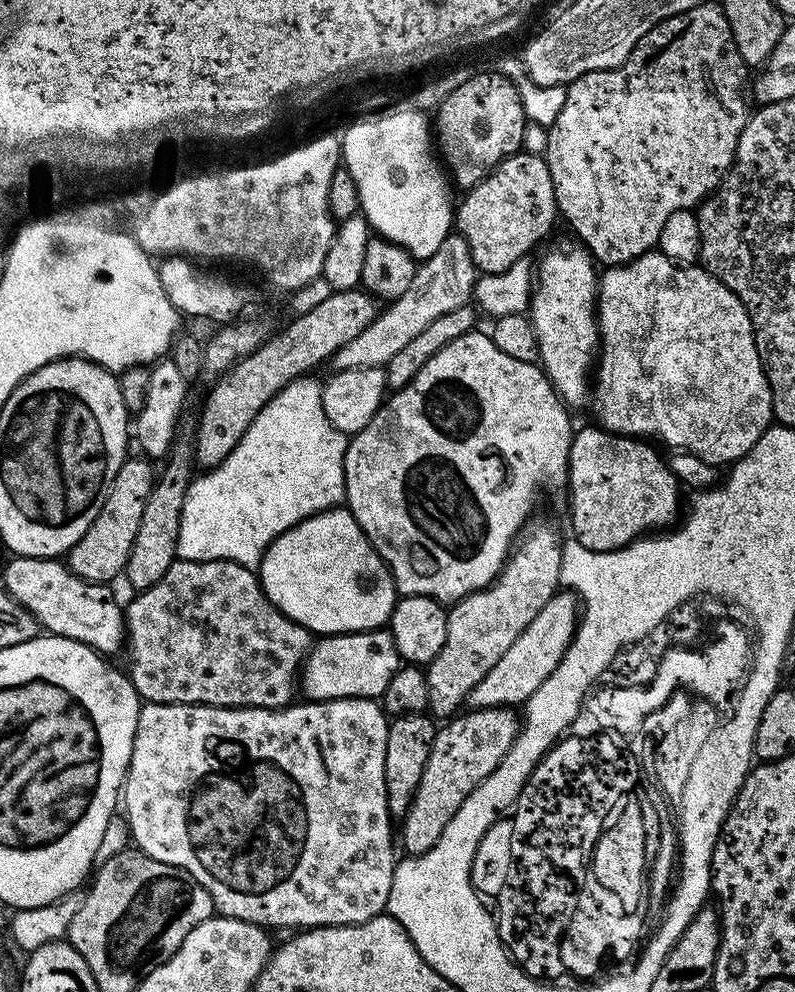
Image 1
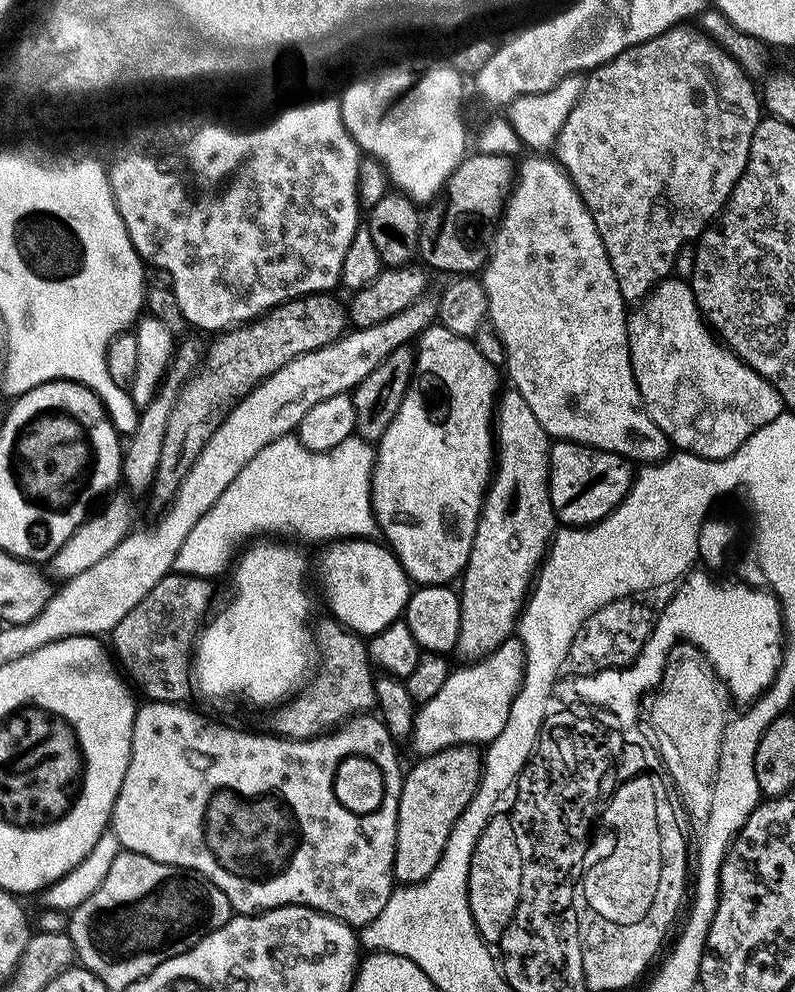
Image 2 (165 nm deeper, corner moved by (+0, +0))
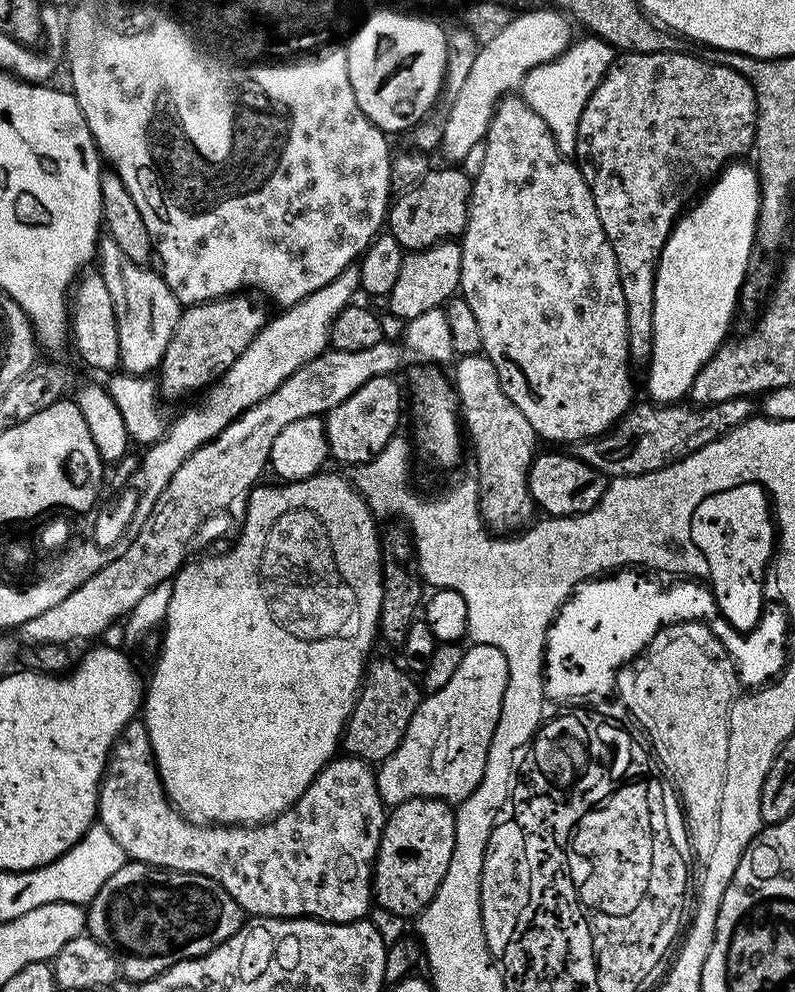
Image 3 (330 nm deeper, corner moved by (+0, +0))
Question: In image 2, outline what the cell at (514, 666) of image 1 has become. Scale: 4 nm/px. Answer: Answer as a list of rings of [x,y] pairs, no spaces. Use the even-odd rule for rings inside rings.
[[[519,638],[507,640],[483,660],[465,663],[446,678],[442,690],[430,702],[419,705],[412,727],[410,745],[417,757],[429,756],[459,744],[486,746],[506,726],[510,706],[526,680],[524,644]]]

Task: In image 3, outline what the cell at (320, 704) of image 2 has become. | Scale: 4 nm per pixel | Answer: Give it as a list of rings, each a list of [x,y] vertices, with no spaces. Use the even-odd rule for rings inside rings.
[[[369,659],[356,706],[342,737],[343,751],[348,751],[345,753],[349,757],[357,761],[369,760],[372,766],[379,766],[394,754],[394,750],[398,750],[406,726],[410,726],[410,718],[414,718],[414,710],[418,710],[422,699],[421,685],[417,681],[415,684],[412,681],[415,679],[397,664],[392,660]]]

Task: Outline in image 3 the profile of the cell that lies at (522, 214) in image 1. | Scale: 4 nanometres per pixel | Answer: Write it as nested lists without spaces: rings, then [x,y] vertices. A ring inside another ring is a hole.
[[[444,166],[448,168],[433,167],[418,182],[418,186],[407,189],[403,194],[391,201],[386,217],[386,228],[390,235],[395,238],[401,248],[408,252],[421,252],[424,248],[433,248],[435,244],[455,241],[463,237],[464,228],[468,225],[468,209],[472,202],[472,182],[473,177],[463,172],[460,166]]]

